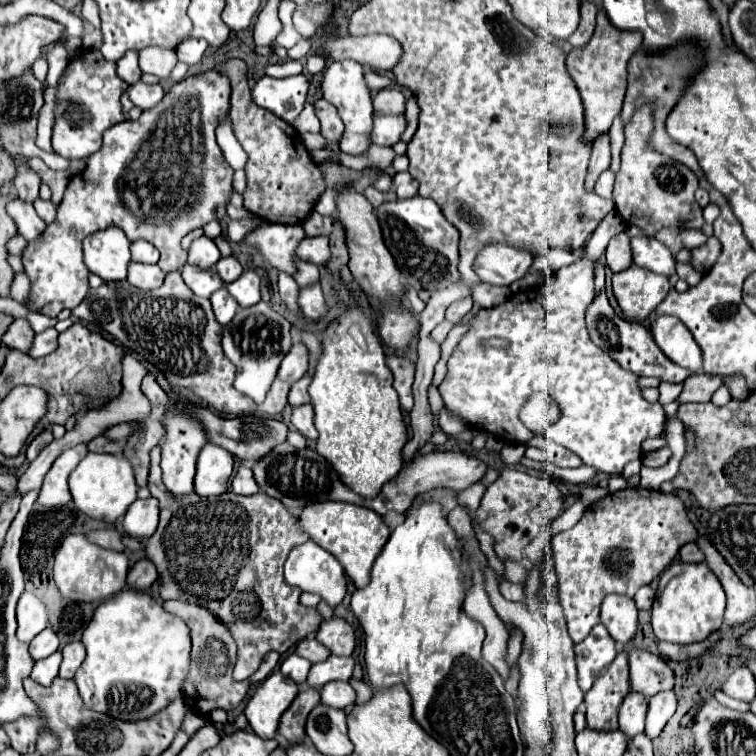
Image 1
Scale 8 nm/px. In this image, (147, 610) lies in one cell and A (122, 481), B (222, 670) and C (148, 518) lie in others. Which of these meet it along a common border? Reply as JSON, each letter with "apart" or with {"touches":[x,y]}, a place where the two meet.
{"A":"apart","B":{"touches":[190,639]},"C":"apart"}

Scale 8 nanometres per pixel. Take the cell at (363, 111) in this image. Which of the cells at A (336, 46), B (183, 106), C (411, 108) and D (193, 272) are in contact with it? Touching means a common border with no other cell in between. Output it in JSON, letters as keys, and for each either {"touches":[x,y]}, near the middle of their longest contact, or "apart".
{"A":{"touches":[349,59]},"B":"apart","C":"apart","D":"apart"}

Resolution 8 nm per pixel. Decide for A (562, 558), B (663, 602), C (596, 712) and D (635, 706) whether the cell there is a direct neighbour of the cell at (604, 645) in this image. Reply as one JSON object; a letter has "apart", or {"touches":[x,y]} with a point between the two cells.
{"A":{"touches":[588,634]},"B":"apart","C":{"touches":[603,670]},"D":"apart"}

